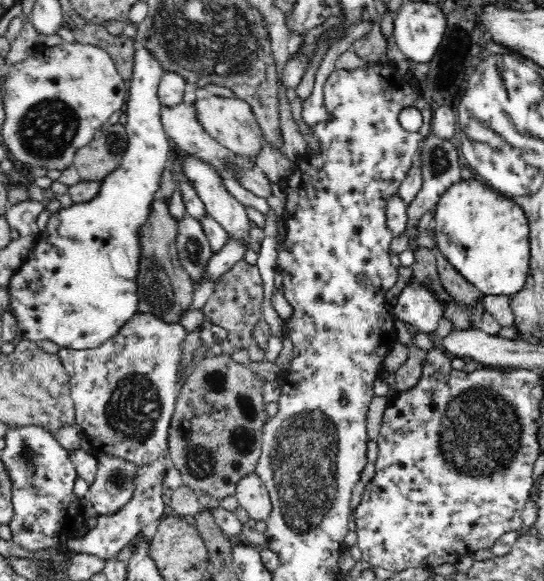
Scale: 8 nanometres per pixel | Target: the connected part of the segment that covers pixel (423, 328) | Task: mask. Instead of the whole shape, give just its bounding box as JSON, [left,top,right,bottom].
[394,279,445,335]

